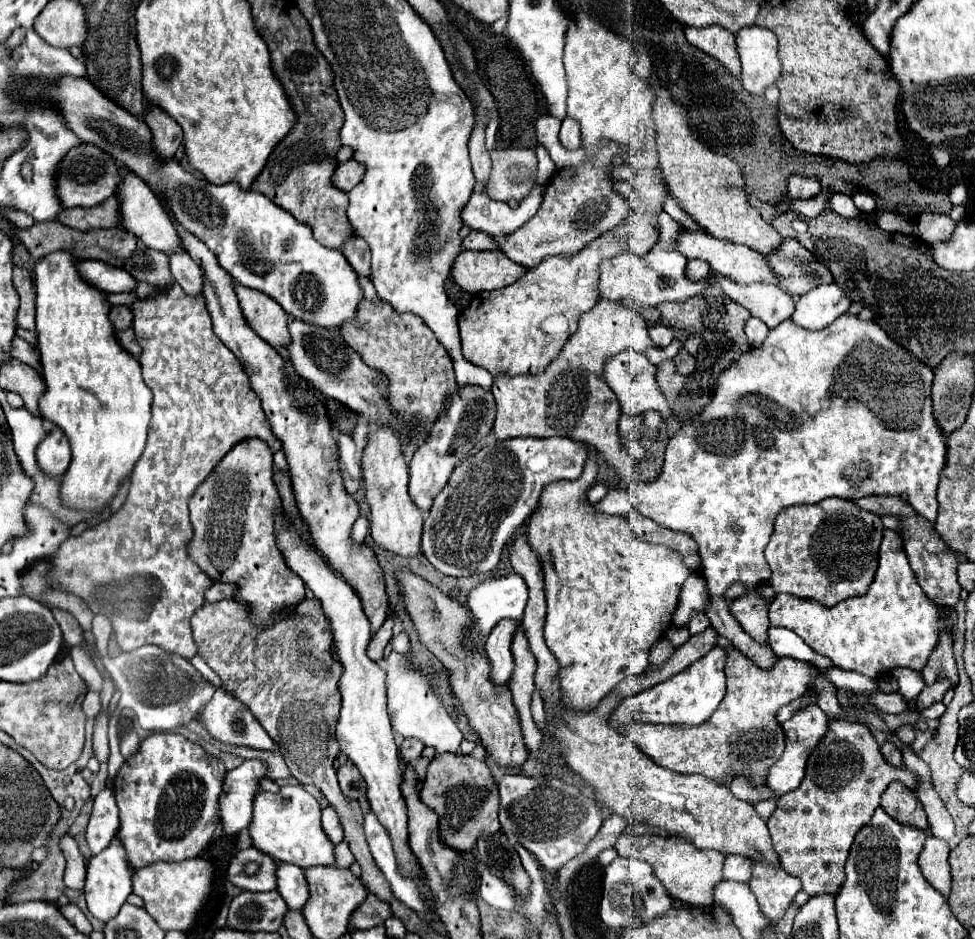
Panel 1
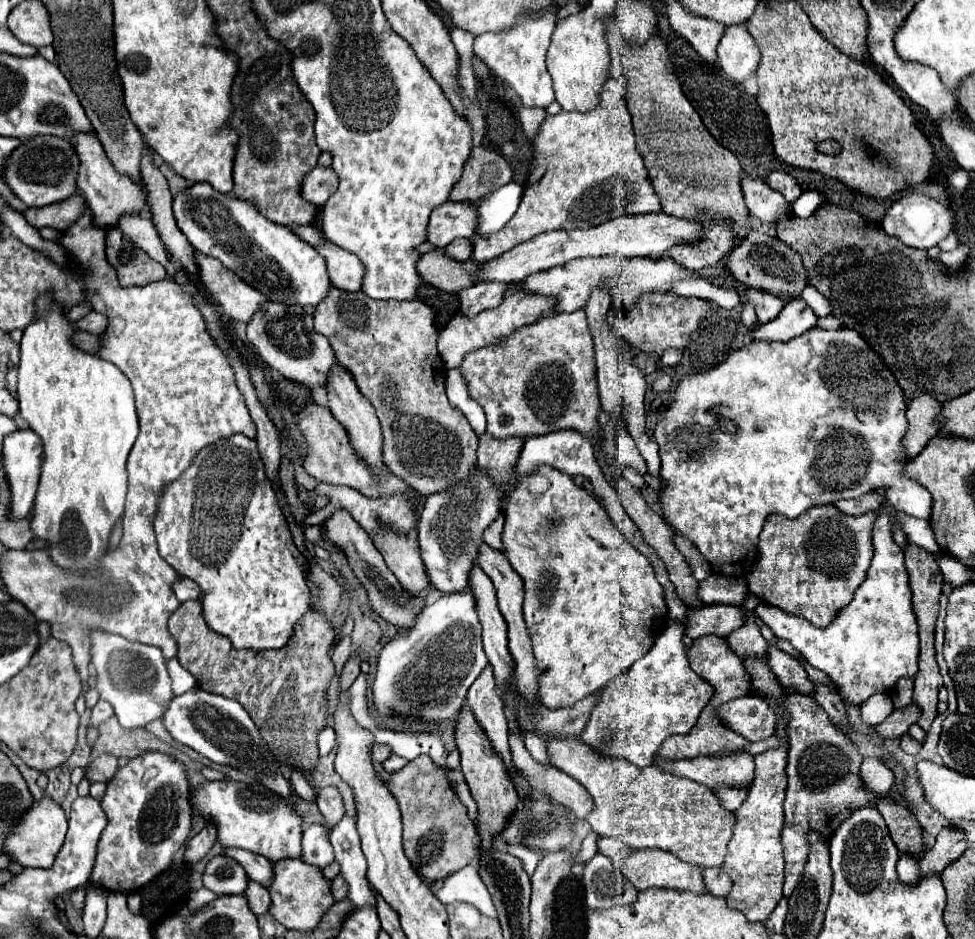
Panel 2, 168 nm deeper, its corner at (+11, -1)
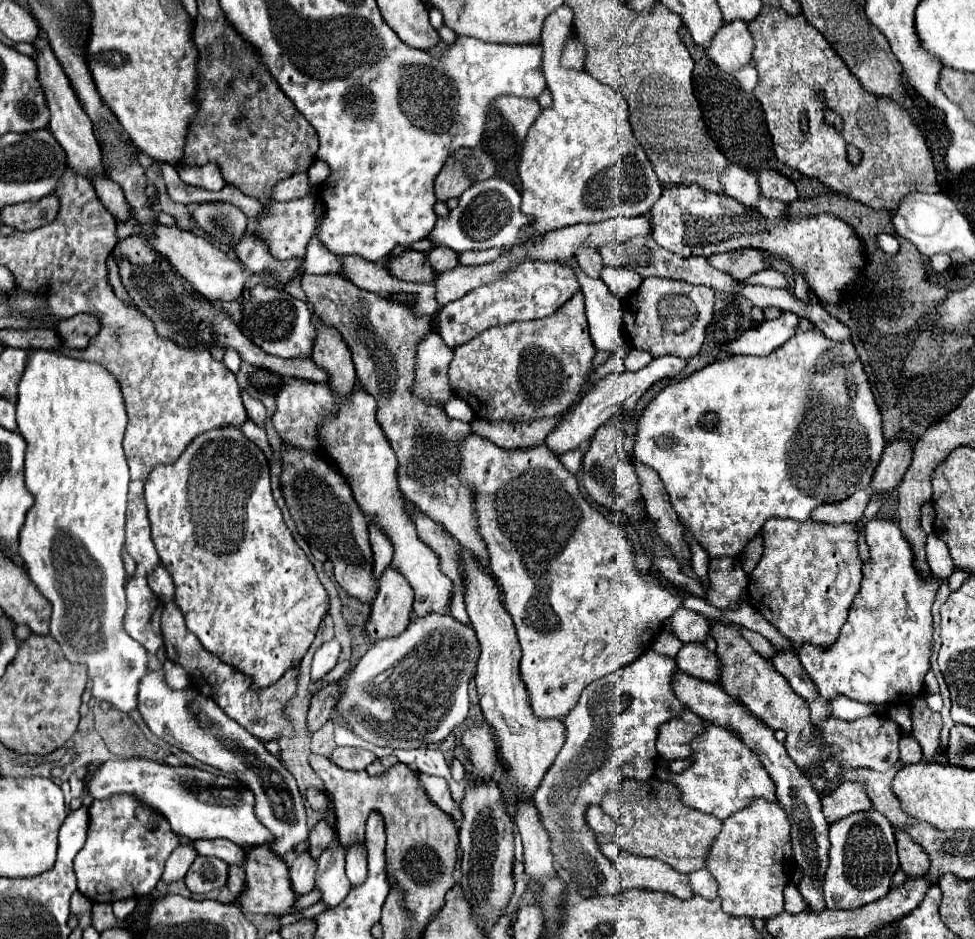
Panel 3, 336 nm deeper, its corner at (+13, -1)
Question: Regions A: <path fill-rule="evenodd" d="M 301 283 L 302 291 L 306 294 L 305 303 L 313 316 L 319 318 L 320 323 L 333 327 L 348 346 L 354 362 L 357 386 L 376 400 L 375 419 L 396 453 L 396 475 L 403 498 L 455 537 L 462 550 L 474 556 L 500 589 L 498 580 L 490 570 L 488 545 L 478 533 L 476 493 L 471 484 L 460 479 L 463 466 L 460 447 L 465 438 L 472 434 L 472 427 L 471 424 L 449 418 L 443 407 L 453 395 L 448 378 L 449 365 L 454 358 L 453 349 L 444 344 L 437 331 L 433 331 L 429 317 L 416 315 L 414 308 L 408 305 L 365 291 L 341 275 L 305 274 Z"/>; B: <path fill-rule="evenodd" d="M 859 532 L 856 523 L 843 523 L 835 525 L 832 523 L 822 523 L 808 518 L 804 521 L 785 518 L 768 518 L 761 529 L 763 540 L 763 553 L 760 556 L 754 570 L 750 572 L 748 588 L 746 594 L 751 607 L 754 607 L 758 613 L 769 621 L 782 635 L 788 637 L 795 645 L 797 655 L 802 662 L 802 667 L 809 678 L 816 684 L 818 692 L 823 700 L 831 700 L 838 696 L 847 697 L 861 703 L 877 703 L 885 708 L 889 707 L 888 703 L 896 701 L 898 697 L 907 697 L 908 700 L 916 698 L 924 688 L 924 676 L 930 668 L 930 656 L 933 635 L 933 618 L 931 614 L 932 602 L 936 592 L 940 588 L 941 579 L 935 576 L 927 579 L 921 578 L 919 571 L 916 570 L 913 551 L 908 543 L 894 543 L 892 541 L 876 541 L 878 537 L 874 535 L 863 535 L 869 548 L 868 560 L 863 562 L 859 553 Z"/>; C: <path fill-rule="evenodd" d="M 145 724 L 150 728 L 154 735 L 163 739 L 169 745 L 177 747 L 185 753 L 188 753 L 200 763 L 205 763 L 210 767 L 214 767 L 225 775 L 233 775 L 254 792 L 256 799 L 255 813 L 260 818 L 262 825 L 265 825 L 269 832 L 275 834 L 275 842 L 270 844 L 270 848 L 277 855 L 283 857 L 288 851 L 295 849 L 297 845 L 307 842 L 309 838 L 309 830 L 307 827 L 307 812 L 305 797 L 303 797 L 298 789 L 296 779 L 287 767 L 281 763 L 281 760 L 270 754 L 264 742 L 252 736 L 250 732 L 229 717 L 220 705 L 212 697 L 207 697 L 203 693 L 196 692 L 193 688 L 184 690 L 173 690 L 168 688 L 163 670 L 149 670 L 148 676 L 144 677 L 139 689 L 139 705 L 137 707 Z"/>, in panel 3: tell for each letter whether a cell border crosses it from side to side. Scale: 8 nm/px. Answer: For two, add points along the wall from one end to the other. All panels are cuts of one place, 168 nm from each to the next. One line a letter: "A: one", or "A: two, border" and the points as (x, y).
A: two, border (434, 331), (429, 332), (417, 345), (415, 376), (412, 389), (422, 398), (442, 404)
B: two, border (863, 562), (860, 588), (851, 600), (837, 637), (826, 647), (804, 642), (796, 651)
C: one

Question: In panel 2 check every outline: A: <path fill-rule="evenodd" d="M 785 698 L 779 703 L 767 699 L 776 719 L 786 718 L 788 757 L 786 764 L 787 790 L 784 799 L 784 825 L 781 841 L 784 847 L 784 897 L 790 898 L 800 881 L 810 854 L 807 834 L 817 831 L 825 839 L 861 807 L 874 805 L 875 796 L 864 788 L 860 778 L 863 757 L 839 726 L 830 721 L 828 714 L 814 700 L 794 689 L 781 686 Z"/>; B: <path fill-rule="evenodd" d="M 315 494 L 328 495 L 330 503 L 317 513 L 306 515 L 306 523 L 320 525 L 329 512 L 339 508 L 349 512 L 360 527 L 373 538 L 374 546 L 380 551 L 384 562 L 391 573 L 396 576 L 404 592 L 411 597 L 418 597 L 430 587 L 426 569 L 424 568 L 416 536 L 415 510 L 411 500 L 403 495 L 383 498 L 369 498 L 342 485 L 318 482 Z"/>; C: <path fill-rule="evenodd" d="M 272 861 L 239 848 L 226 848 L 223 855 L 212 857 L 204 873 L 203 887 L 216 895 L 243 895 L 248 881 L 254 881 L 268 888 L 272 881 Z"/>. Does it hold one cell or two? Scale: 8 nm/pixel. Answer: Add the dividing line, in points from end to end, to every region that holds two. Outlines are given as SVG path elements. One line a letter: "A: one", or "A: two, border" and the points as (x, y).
A: one
B: two, border (415, 533), (398, 535), (383, 527), (372, 537)
C: two, border (223, 855), (225, 854), (235, 860), (243, 868), (249, 879)

